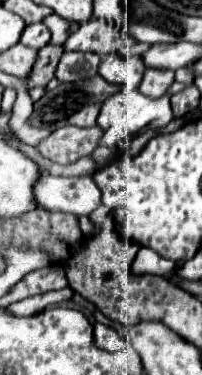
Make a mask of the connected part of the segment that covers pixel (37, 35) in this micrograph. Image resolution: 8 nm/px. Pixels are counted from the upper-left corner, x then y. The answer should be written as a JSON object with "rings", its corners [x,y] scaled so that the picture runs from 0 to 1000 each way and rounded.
{"rings":[[[208,59],[139,64],[129,80],[109,85],[109,117],[119,123],[149,123],[168,133],[218,128],[238,112],[248,112],[248,80]]]}

